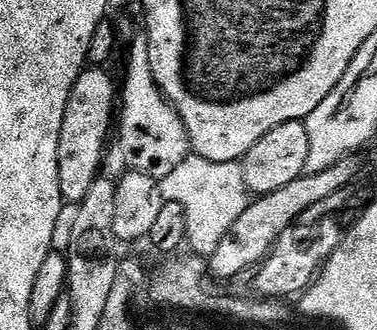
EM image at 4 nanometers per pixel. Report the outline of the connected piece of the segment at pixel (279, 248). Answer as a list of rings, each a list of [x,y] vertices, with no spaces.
[[[330,216],[314,229],[309,242],[295,242],[294,235],[285,235],[273,246],[272,252],[258,265],[255,276],[255,291],[264,299],[290,299],[313,284],[321,267],[334,254],[335,248],[344,238],[343,226],[336,217]]]

